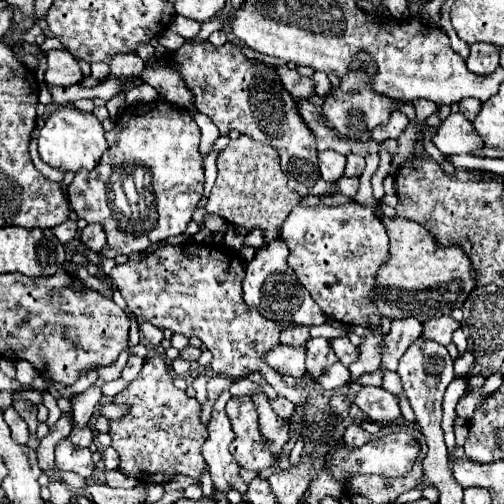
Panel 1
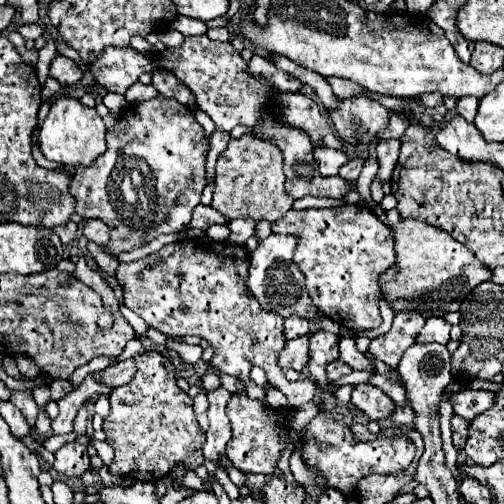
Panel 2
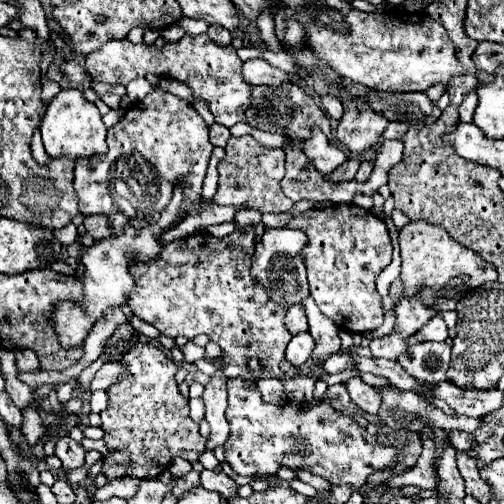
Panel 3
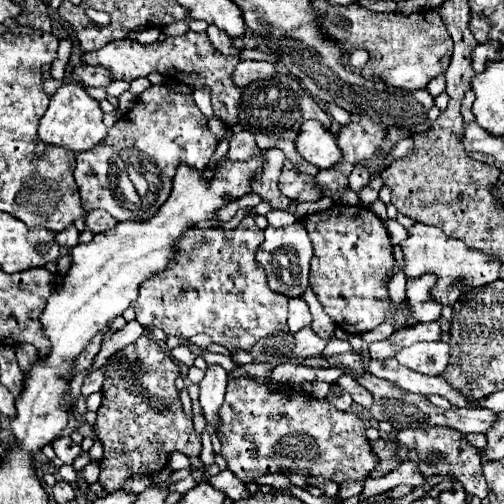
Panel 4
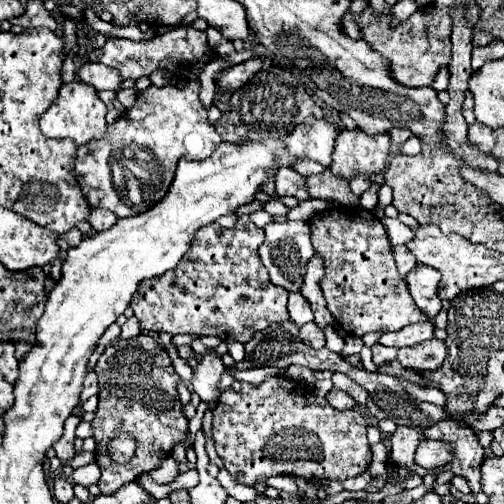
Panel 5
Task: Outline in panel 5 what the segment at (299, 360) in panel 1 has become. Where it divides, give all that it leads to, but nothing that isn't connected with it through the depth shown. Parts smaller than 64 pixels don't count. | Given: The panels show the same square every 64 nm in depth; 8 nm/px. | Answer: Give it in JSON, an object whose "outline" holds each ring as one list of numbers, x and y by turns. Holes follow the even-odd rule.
{"outline":[[308,322,308,324,304,324,304,326,300,328,300,340,302,340,304,344,316,348,316,350,318,350,318,348,324,348,324,344,326,344,324,334,320,332,320,328,316,328,314,322]]}

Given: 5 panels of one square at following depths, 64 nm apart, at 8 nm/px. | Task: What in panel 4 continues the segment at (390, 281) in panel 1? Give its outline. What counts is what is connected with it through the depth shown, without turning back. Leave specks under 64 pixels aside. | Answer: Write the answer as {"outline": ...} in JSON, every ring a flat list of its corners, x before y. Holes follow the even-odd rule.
{"outline":[[414,224,408,228,408,238,400,244,402,254,404,254,404,274,406,278,420,278,424,274,434,274,436,284,430,290,432,300,436,300,442,306,452,306,466,290,470,288,480,288,486,286,494,280,498,280,500,274,500,264,492,260,488,254,480,250,466,248,464,242,450,238,442,232,438,226,428,226,428,224]]}

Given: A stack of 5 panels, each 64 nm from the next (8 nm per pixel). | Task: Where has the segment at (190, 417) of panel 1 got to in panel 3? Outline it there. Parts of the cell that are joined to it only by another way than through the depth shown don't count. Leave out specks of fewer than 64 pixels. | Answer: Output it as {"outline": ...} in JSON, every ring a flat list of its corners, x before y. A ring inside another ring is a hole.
{"outline":[[138,342,136,348,124,354,122,364,128,368,128,376,124,376,120,384,108,388,110,402,108,408,100,414,104,442,110,450,110,454,104,458,104,468,102,468,106,478,114,480,132,476,132,478,152,480,158,478,176,456,188,462,196,462,204,452,204,438,198,434,198,424,194,424,192,418,188,416,188,398,184,398,176,386,174,374,178,372,178,366,174,364,174,360,168,358,162,348,150,342]]}

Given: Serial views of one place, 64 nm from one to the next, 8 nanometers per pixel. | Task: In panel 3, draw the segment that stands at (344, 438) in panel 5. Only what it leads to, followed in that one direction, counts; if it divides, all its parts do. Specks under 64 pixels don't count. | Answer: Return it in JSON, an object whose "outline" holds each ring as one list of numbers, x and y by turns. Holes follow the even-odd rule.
{"outline":[[228,380,226,416,230,424,230,436,228,436,228,442,224,444,226,462,242,476,270,476,270,474,276,474,280,466,288,466,292,470,296,468,310,470,334,486,354,486,354,490,358,490,366,484,366,478,372,472,392,468,398,460,398,450,394,446,368,444,360,434,360,426,348,414,334,410,330,404,320,402,318,406,308,410,304,410,300,404,294,404,294,402,286,402,282,406,268,404,262,400,258,388,250,388,244,380]]}

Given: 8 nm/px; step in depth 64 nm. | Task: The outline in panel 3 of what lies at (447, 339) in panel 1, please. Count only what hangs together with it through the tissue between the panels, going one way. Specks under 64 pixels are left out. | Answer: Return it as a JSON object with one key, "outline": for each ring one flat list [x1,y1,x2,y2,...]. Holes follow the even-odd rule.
{"outline":[[434,316,428,324,424,324,414,336,408,338,408,344,418,342,444,342,448,338,448,326,440,316]]}

